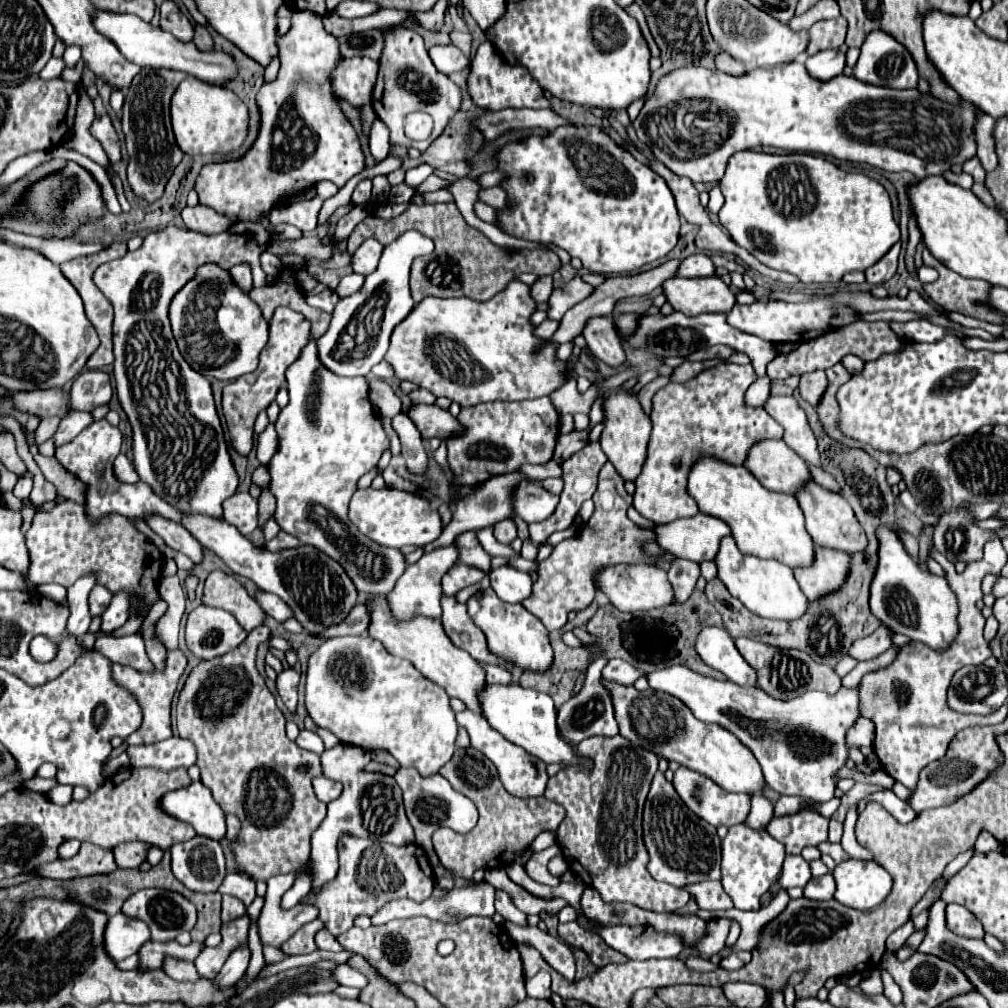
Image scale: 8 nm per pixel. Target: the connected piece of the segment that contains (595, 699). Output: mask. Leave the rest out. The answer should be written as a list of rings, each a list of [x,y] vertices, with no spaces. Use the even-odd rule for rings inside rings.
[[[606,658],[594,662],[586,672],[586,682],[584,682],[582,692],[558,708],[558,720],[556,722],[560,728],[560,736],[564,736],[564,740],[572,740],[572,744],[580,744],[584,738],[598,736],[598,734],[600,736],[616,736],[618,734],[618,722],[614,718],[610,694],[608,694],[608,690],[598,690],[600,676],[602,676],[602,670],[606,664],[608,664]]]

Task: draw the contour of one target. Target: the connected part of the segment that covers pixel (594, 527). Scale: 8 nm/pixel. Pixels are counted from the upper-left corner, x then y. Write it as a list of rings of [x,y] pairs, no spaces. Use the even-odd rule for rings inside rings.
[[[606,462],[600,470],[598,490],[594,494],[596,510],[592,518],[580,528],[578,536],[572,540],[564,540],[554,546],[552,554],[540,562],[540,578],[532,586],[532,596],[522,602],[522,606],[532,612],[548,632],[562,630],[566,626],[566,616],[570,610],[584,610],[596,594],[594,572],[608,564],[654,564],[654,558],[648,558],[640,546],[644,540],[654,538],[650,530],[638,528],[628,516],[626,510],[632,506],[632,496],[624,490],[624,480],[616,472],[612,462]]]

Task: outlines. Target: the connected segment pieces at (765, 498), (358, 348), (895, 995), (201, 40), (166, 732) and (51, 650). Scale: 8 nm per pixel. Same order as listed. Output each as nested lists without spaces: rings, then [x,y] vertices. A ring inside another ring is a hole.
[[[716,456],[696,460],[686,488],[700,512],[716,516],[730,526],[732,536],[744,554],[772,558],[790,568],[812,564],[814,544],[804,528],[804,516],[794,496],[766,490],[744,466],[724,464],[722,460],[716,460]]]
[[[408,230],[400,234],[392,244],[384,246],[378,268],[366,276],[364,286],[356,294],[346,296],[336,304],[328,332],[318,340],[320,362],[330,372],[336,372],[338,376],[366,376],[374,364],[384,360],[392,328],[396,328],[396,324],[400,324],[400,320],[404,320],[408,312],[412,312],[414,308],[414,300],[408,288],[410,266],[414,258],[424,256],[432,250],[434,250],[432,238],[416,230]],[[358,326],[366,328],[368,336],[366,342],[356,340]]]
[[[882,964],[878,966],[878,970],[880,970],[880,974],[882,974],[882,982],[884,982],[884,994],[886,994],[886,998],[890,998],[890,1002],[894,1002],[894,1004],[902,1002],[902,992],[900,992],[898,984],[892,980],[892,976],[886,972],[886,968],[884,968]]]
[[[196,24],[196,32],[194,32],[192,42],[194,42],[200,50],[204,50],[204,52],[208,52],[208,50],[212,50],[212,48],[214,48],[214,42],[212,42],[212,38],[210,38],[208,30],[206,30],[204,26],[198,26],[198,24]]]
[[[180,650],[168,652],[166,672],[156,670],[154,674],[142,674],[142,672],[136,672],[134,668],[130,668],[130,666],[112,664],[114,680],[138,698],[138,702],[142,706],[142,712],[144,712],[144,722],[142,722],[140,730],[136,730],[134,734],[130,734],[126,738],[128,744],[154,744],[154,742],[162,742],[162,740],[172,736],[172,730],[170,730],[170,704],[172,704],[172,696],[176,692],[176,686],[178,686],[178,680],[182,676],[184,668],[186,668],[186,656]]]
[[[36,636],[30,644],[30,654],[38,662],[48,662],[54,660],[58,652],[58,644],[52,640],[44,640],[44,636]]]

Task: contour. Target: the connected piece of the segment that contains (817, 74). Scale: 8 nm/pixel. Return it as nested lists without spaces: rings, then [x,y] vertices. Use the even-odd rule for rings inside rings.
[[[824,50],[814,56],[808,56],[806,60],[806,68],[810,76],[818,80],[830,80],[842,74],[844,66],[846,66],[846,54],[840,50]]]

